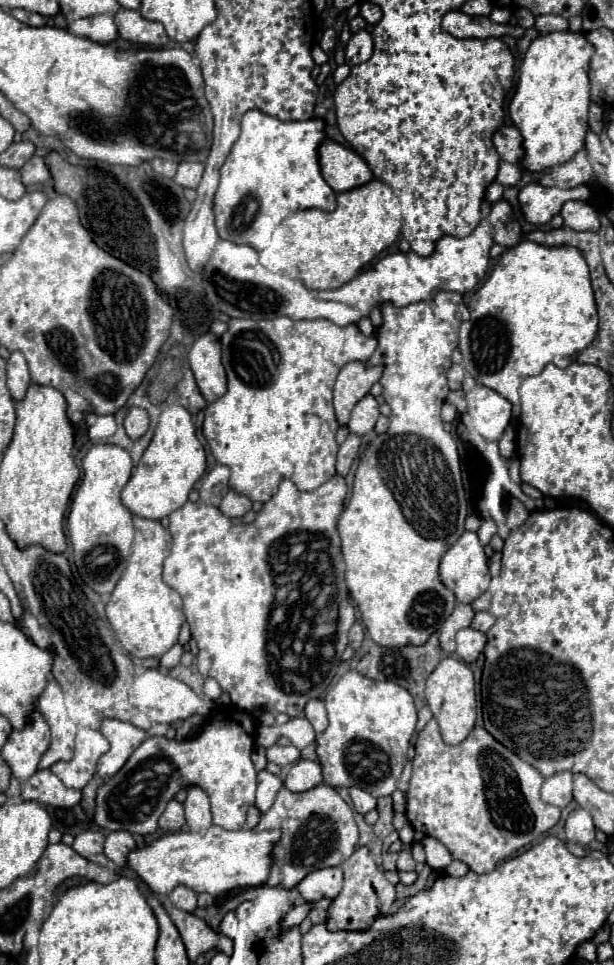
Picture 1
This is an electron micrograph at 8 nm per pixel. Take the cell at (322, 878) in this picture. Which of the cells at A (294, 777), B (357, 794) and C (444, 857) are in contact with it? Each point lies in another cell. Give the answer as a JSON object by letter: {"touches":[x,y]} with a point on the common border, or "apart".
{"A":"apart","B":"apart","C":"apart"}

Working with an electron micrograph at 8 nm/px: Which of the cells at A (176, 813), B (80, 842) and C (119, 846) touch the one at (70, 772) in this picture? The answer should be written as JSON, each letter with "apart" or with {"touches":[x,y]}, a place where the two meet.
{"A":"apart","B":"apart","C":"apart"}

